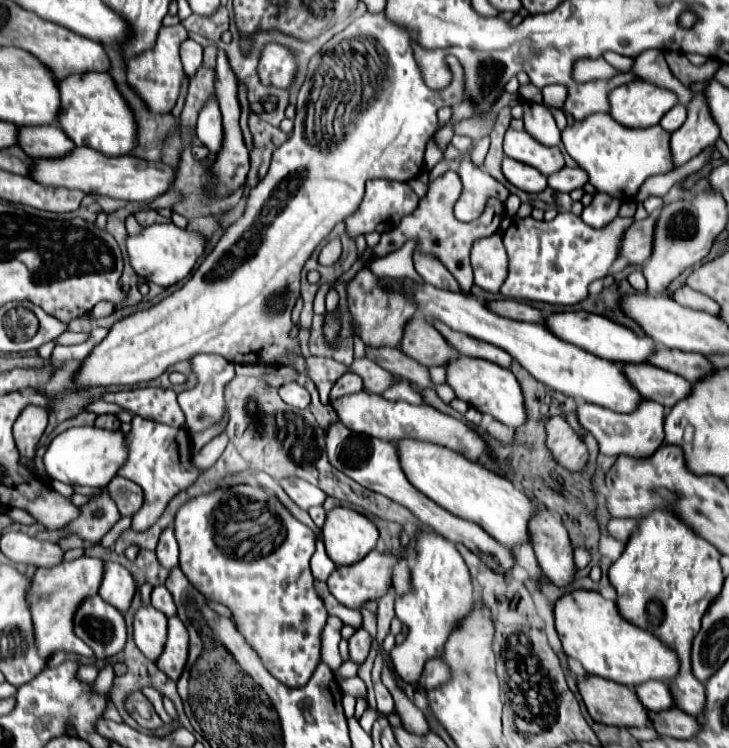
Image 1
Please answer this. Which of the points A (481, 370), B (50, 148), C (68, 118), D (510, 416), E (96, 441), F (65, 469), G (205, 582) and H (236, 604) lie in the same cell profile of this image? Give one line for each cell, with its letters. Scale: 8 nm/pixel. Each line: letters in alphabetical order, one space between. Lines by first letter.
A D
B
C
E F
G H

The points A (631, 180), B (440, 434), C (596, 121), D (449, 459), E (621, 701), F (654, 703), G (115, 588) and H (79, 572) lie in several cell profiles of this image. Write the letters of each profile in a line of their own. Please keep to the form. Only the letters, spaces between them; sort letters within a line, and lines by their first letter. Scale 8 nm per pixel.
A C
B
D
E
F
G
H

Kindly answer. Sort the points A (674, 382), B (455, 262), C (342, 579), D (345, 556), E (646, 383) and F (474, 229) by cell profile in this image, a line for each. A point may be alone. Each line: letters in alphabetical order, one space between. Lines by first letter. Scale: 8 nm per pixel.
A E
B F
C
D

